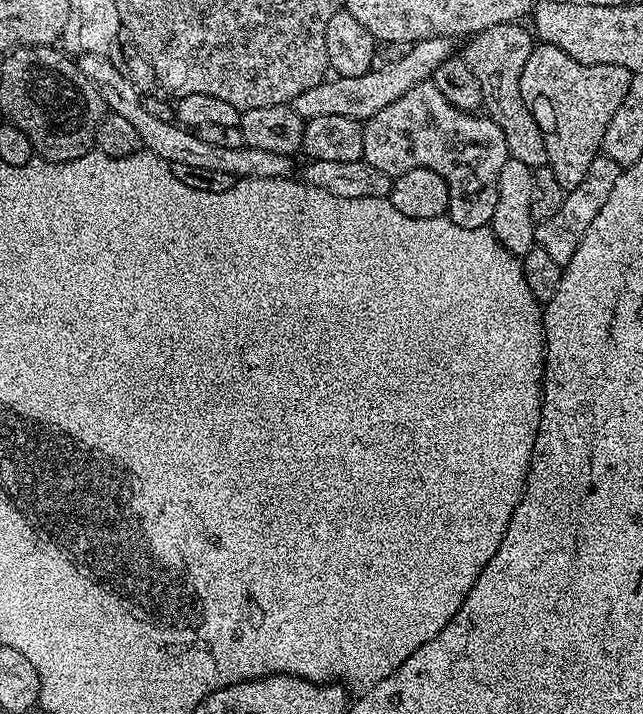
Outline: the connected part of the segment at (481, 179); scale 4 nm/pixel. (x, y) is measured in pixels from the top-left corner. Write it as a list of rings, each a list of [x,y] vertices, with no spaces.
[[[424,80],[418,86],[406,90],[402,98],[390,102],[383,110],[378,110],[364,125],[364,161],[374,170],[382,170],[393,178],[402,175],[406,170],[425,168],[442,174],[448,186],[448,203],[451,211],[472,212],[472,216],[455,217],[458,226],[467,228],[487,228],[494,218],[494,206],[498,206],[498,174],[502,174],[502,166],[508,161],[508,147],[506,134],[487,114],[473,114],[458,110],[446,100],[442,90],[432,84],[431,80]]]

